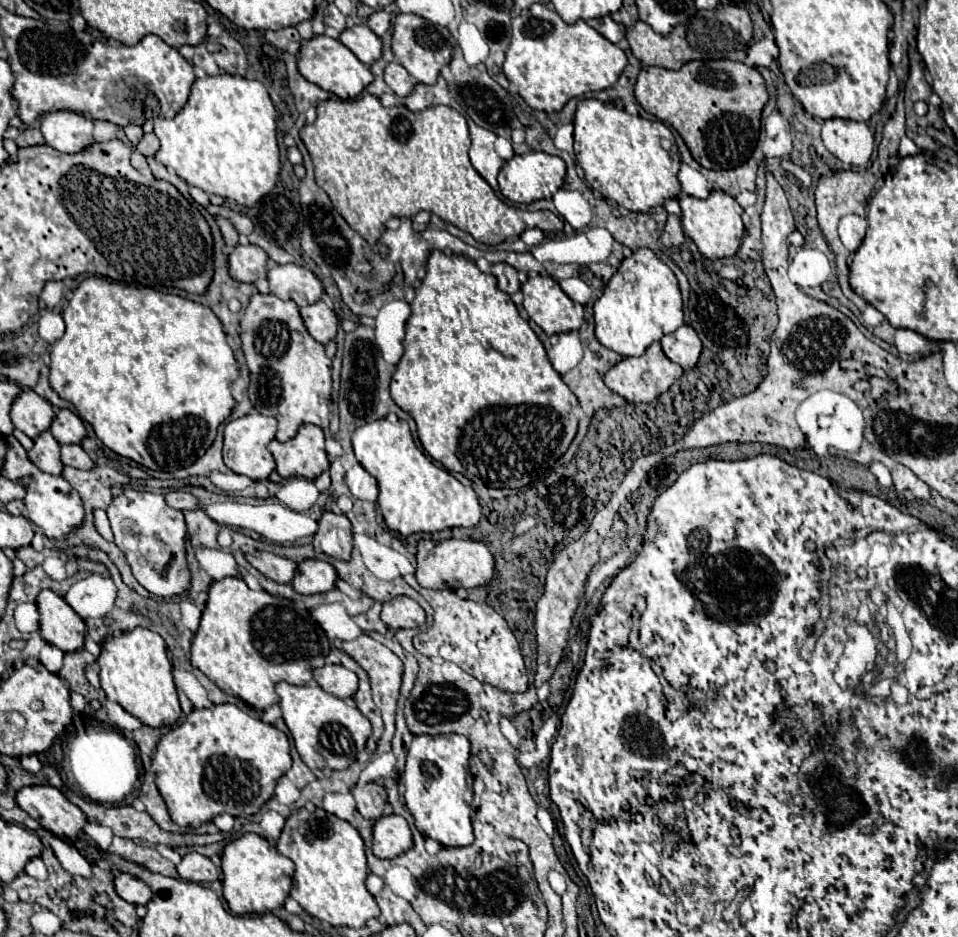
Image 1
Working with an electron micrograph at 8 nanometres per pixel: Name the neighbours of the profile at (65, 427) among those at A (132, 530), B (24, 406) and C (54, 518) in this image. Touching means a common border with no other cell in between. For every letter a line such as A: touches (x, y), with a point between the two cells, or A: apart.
A: apart
B: touches (52, 419)
C: apart

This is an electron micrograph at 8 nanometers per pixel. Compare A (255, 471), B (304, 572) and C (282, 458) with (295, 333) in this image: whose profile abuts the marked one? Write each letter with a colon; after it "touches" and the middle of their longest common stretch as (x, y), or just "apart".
A: touches (271, 417)
B: apart
C: touches (299, 428)

